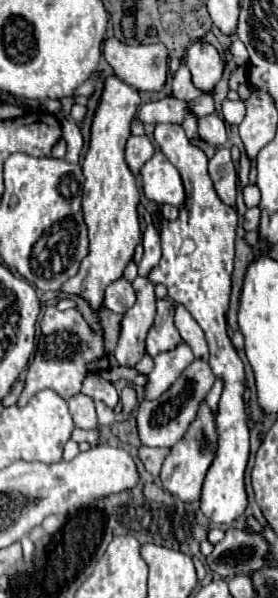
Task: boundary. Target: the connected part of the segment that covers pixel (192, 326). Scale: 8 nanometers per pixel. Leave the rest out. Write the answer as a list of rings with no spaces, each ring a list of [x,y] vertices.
[[[183,304],[175,306],[175,326],[183,338],[183,342],[187,342],[195,354],[195,358],[207,360],[209,352],[207,352],[207,342],[203,338],[203,330],[199,328],[199,324],[193,320],[193,316],[189,314],[189,310]]]

